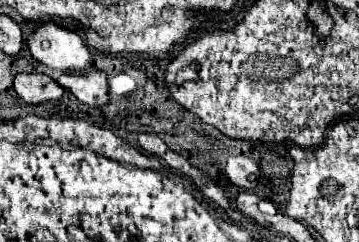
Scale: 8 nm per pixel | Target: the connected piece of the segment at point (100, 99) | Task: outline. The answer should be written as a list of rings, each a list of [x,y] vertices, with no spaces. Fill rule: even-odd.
[[[105,72],[61,74],[57,82],[83,104],[89,104],[93,108],[103,108],[109,104],[109,84]]]

